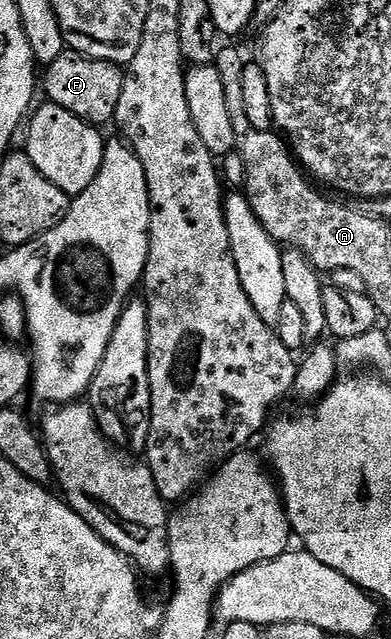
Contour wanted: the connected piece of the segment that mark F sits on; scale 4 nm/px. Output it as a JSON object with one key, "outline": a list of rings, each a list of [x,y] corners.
{"outline":[[[64,50],[56,60],[46,65],[41,76],[41,88],[50,103],[69,110],[87,124],[96,126],[110,125],[115,118],[117,102],[121,102],[121,86],[124,69],[108,60],[98,60],[92,56],[83,56],[80,52]]]}

